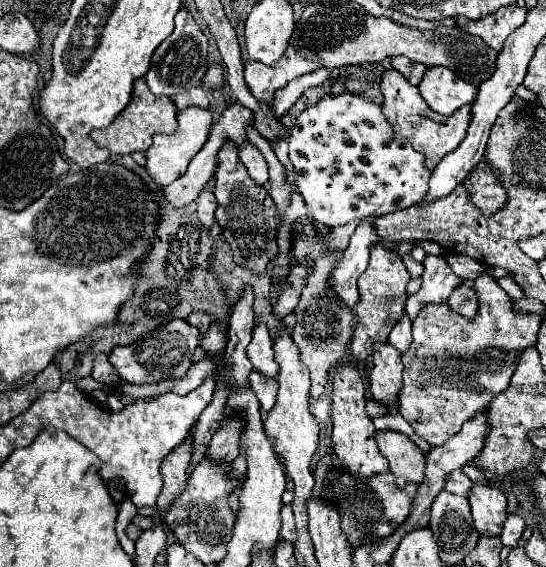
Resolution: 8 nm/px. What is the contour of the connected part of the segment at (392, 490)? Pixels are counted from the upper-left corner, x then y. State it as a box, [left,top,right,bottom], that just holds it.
[331,468,417,548]

